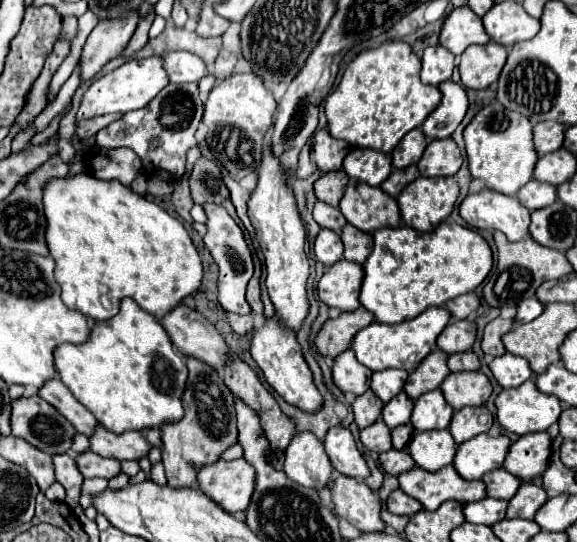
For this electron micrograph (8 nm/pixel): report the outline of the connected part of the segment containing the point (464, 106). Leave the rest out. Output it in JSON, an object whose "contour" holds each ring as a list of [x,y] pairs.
{"contour":[[[444,81],[438,89],[442,93],[442,101],[422,125],[424,135],[430,139],[450,137],[468,111],[468,97],[462,85],[454,81]]]}

